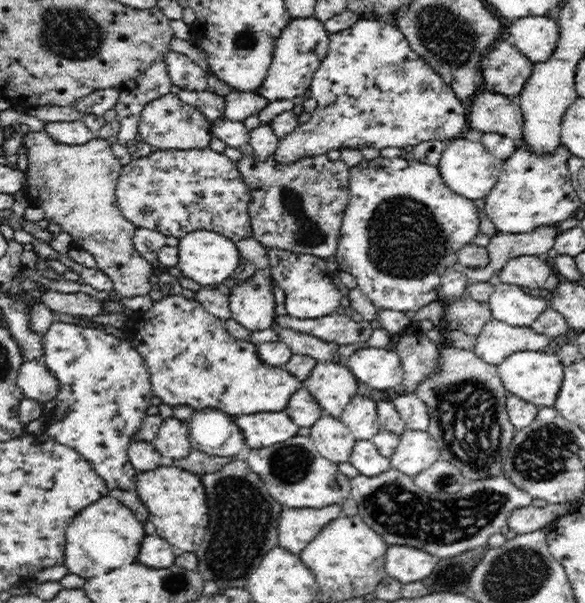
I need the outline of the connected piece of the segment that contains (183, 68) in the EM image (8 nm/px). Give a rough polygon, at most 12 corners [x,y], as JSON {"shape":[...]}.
{"shape":[[185,54],[164,60],[173,85],[206,91],[206,73]]}

